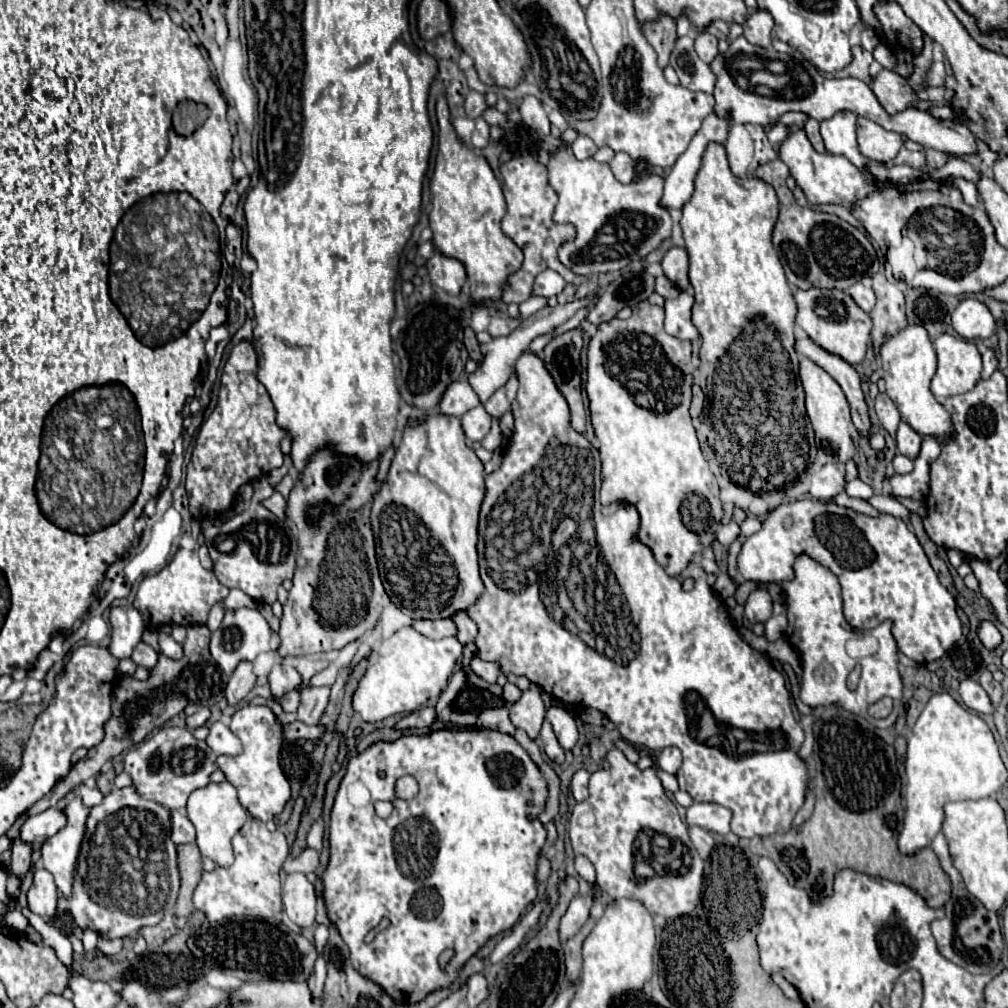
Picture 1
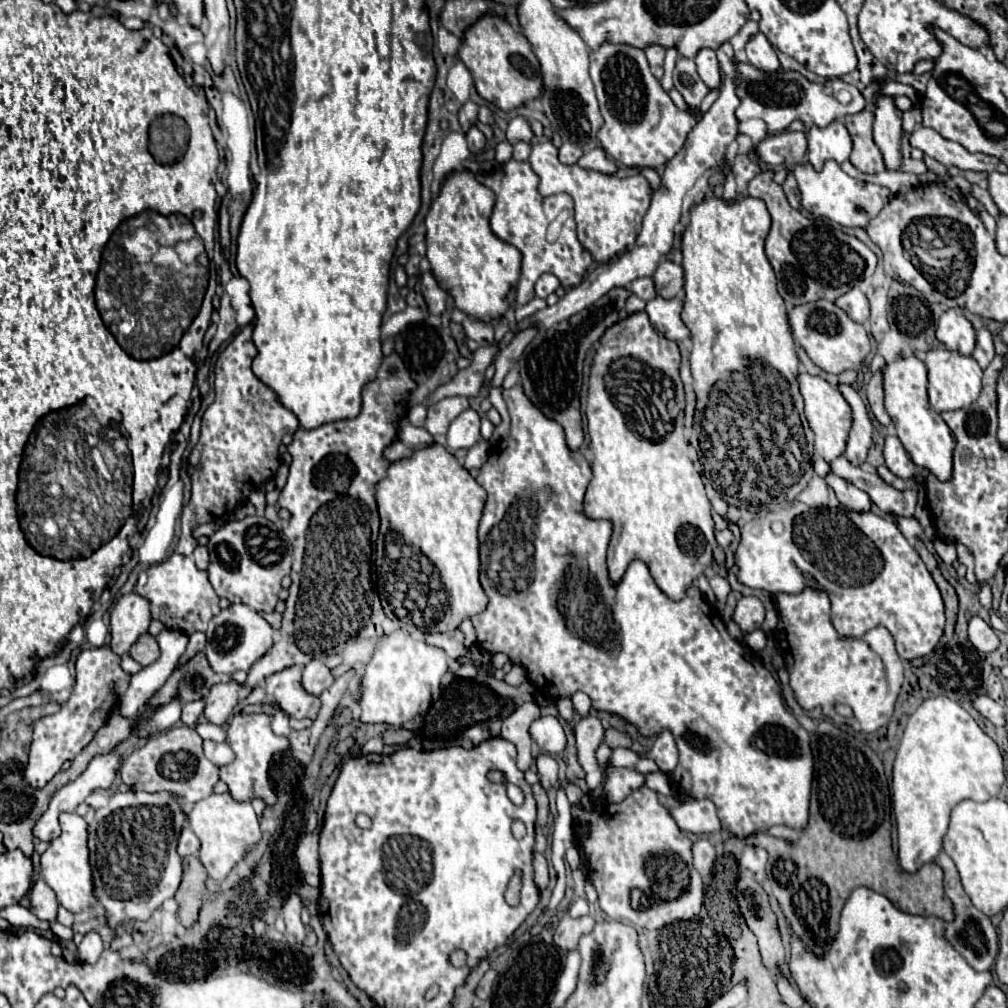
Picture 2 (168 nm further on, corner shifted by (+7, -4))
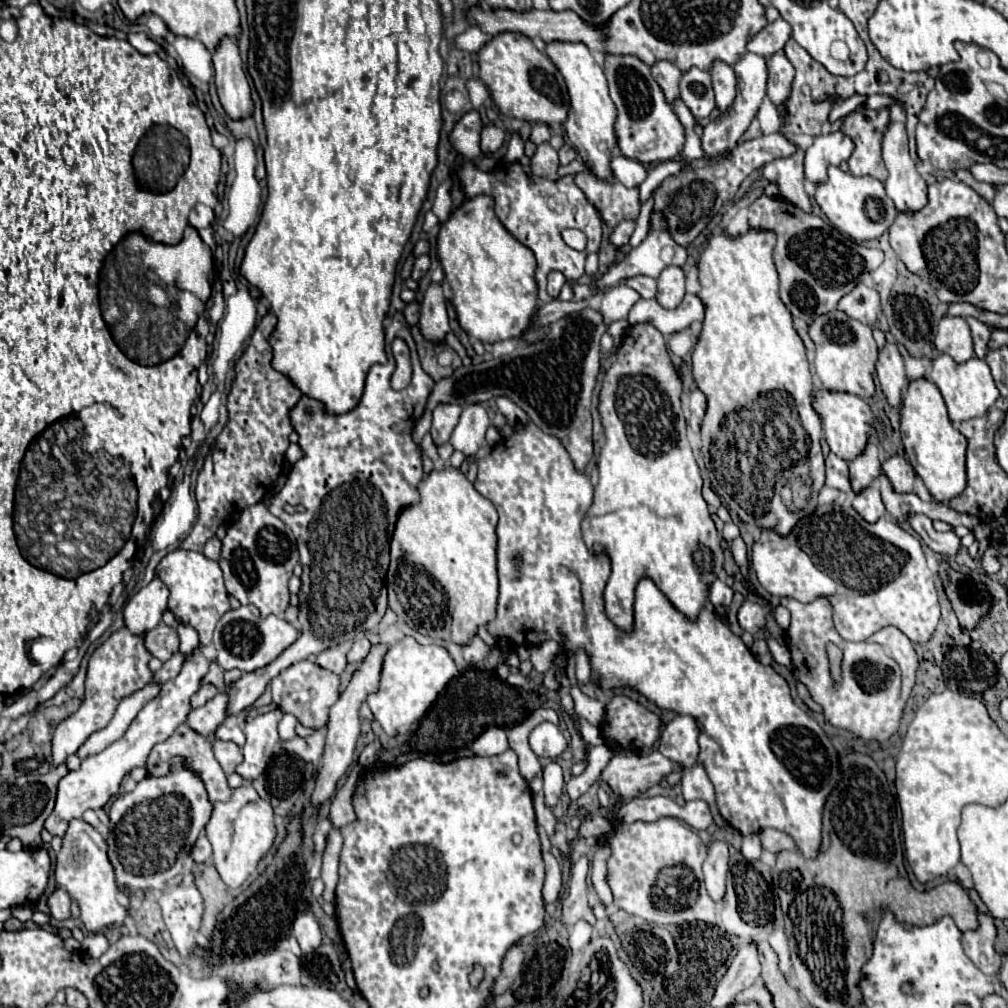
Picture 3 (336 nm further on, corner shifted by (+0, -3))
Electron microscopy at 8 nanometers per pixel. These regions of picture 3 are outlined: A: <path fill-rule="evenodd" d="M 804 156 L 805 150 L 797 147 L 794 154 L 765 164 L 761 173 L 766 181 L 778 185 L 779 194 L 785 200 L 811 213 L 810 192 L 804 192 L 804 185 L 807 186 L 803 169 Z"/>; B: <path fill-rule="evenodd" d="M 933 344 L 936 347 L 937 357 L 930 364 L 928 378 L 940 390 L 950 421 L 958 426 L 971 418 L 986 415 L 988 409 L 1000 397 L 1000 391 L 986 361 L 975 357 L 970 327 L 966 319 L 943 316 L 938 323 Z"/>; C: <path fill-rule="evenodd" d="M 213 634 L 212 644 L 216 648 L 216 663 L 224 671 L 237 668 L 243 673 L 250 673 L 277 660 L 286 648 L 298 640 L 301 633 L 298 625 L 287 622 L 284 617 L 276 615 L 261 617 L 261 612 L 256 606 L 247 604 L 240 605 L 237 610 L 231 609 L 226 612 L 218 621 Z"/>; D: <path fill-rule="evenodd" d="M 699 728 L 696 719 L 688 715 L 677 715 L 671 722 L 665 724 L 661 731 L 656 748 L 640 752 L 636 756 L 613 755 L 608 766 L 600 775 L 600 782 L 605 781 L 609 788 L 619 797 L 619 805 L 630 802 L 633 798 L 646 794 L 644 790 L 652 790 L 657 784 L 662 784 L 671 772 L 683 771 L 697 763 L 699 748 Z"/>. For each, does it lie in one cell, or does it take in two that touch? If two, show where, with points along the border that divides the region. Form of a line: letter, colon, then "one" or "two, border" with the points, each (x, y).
A: one
B: two, border (937, 354), (943, 352), (958, 363), (966, 361), (972, 356), (974, 357)
C: one
D: two, border (655, 748), (670, 758), (684, 767)

